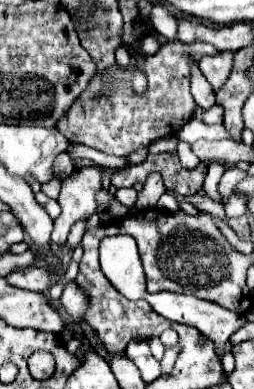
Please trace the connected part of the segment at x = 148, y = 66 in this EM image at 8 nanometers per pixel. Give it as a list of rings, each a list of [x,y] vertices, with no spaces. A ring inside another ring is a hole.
[[[166,42],[158,54],[146,56],[142,64],[130,62],[130,68],[126,70],[112,68],[104,74],[98,74],[90,82],[86,94],[80,96],[80,102],[76,102],[76,106],[70,110],[68,118],[60,122],[58,130],[70,142],[78,142],[114,156],[136,152],[162,136],[176,136],[180,126],[190,120],[196,108],[196,102],[190,94],[188,54],[194,56],[194,60],[200,60],[204,54],[216,54],[216,48],[204,42]],[[132,68],[140,68],[148,78],[148,92],[144,96],[134,96],[130,90]]]

